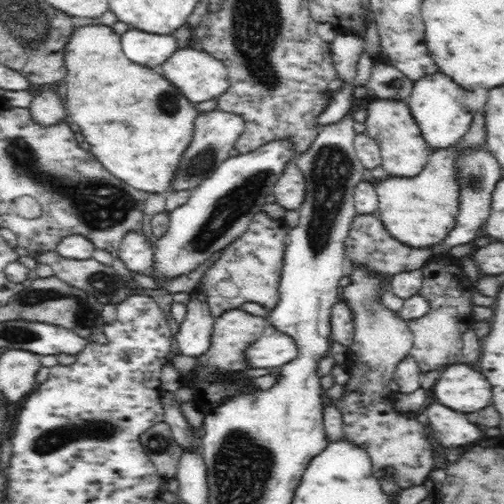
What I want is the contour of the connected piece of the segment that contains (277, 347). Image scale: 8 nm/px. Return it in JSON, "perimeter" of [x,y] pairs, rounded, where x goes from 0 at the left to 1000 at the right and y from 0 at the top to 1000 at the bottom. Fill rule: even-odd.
{"perimeter":[[[530,647],[512,675],[484,694],[486,718],[500,730],[560,726],[589,706],[589,681],[571,663]]]}

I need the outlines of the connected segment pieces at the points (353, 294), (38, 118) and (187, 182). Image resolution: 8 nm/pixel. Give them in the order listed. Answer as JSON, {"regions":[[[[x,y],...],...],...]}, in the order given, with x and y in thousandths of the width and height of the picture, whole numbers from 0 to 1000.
{"regions":[[[[702,536],[698,544],[698,563],[690,563],[679,575],[679,591],[687,603],[694,605],[694,615],[702,621],[702,667],[700,679],[688,694],[687,728],[694,740],[690,762],[683,764],[681,792],[663,796],[675,815],[679,815],[679,833],[683,841],[683,865],[698,873],[706,883],[716,885],[720,893],[734,905],[738,917],[738,935],[746,948],[762,948],[766,933],[776,929],[780,950],[786,962],[796,970],[839,960],[839,952],[849,944],[849,938],[863,929],[865,913],[861,913],[859,885],[847,873],[849,849],[831,839],[823,823],[800,821],[786,817],[780,808],[780,798],[774,804],[766,802],[764,786],[774,778],[770,758],[780,750],[786,726],[798,712],[812,706],[812,694],[819,685],[819,659],[808,639],[794,635],[786,619],[770,619],[752,601],[752,575],[758,567],[758,558],[738,548],[726,548],[726,538]]],[[[87,173],[83,183],[67,185],[56,216],[75,250],[107,250],[131,234],[129,212],[119,204],[109,179],[99,173]]],[[[431,214],[419,222],[395,224],[385,242],[379,280],[361,304],[349,343],[343,345],[341,377],[379,377],[413,353],[452,313],[452,302],[460,298],[468,276],[482,264],[484,252],[482,234],[470,226],[440,222]]]]}

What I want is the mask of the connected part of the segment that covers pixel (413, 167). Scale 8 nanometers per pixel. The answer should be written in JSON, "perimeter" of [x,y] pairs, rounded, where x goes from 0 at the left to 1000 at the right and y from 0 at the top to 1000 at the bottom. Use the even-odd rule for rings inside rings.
{"perimeter":[[[742,192],[726,210],[726,226],[722,246],[726,258],[722,264],[740,274],[754,292],[758,329],[766,337],[768,349],[819,351],[835,341],[835,333],[849,321],[859,296],[847,286],[845,276],[837,272],[837,260],[829,254],[829,244],[821,238],[813,218],[812,200],[806,196],[774,196]]]}

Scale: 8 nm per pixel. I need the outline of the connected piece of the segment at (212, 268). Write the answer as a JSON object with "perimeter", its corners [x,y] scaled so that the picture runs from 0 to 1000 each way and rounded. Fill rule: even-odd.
{"perimeter":[[[512,419],[492,456],[460,484],[442,492],[433,512],[415,524],[393,567],[399,583],[407,585],[407,603],[425,631],[446,615],[480,607],[486,599],[508,599],[532,615],[548,607],[569,484],[567,472],[552,476],[567,464],[563,446],[560,437],[538,433],[528,419]]]}

